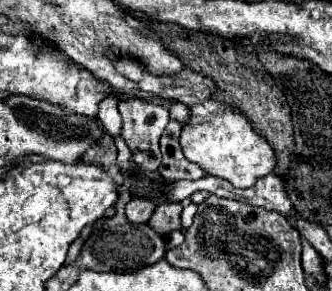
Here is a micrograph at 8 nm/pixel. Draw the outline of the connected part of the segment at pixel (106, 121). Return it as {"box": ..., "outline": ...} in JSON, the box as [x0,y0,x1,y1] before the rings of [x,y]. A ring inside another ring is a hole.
{"box":[98,96,122,136],"outline":[[[106,96],[106,98],[100,102],[98,116],[100,116],[100,122],[106,126],[106,130],[108,130],[112,136],[118,136],[118,134],[120,134],[122,118],[120,118],[120,114],[118,114],[118,104],[116,104],[114,96]]]}

